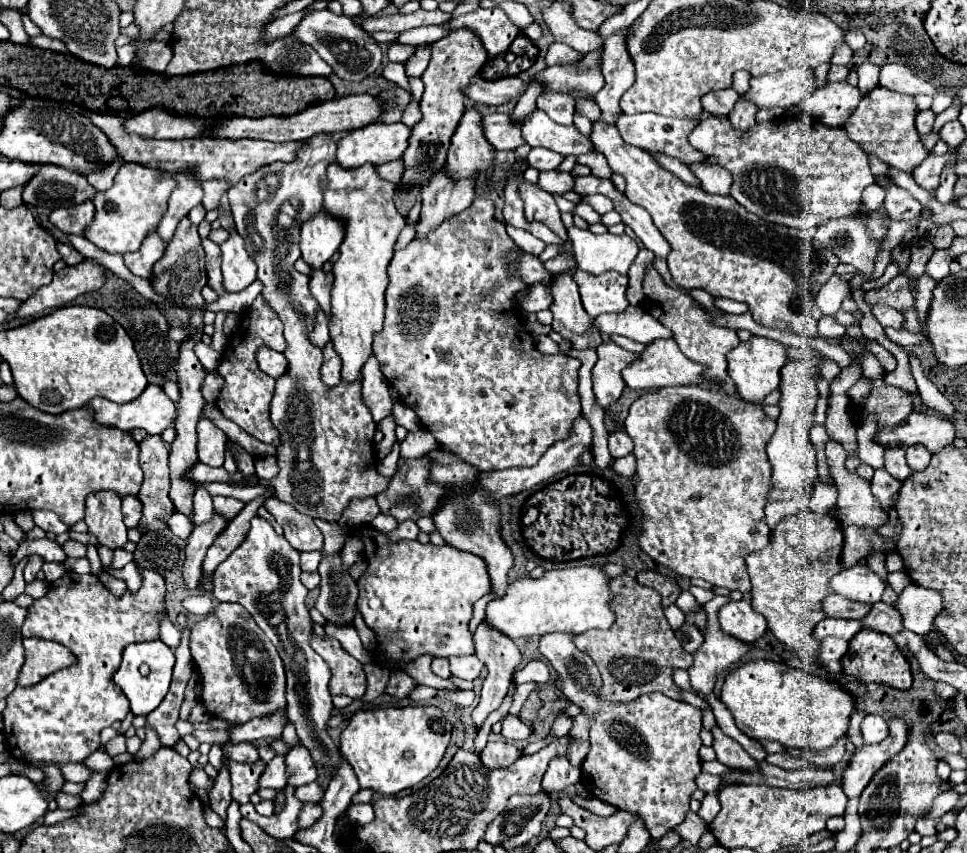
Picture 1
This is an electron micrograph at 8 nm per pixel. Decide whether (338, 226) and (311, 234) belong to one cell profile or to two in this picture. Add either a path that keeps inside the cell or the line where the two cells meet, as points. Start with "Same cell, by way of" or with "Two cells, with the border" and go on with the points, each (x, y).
Same cell, by way of (316, 236)

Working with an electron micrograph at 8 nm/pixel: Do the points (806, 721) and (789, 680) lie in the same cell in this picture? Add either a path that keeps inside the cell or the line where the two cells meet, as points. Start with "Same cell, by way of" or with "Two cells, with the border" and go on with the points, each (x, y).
Same cell, by way of (786, 705)

